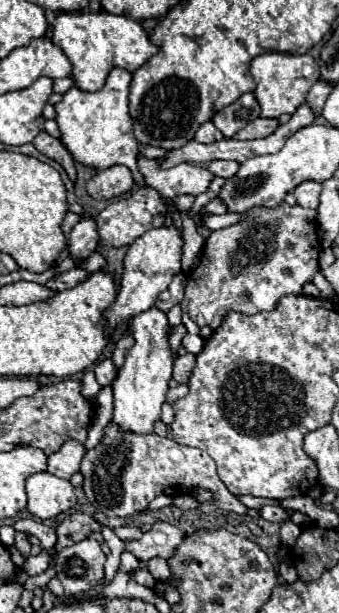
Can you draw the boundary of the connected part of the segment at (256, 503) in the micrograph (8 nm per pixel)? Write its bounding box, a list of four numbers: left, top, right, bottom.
[237,495,280,510]

